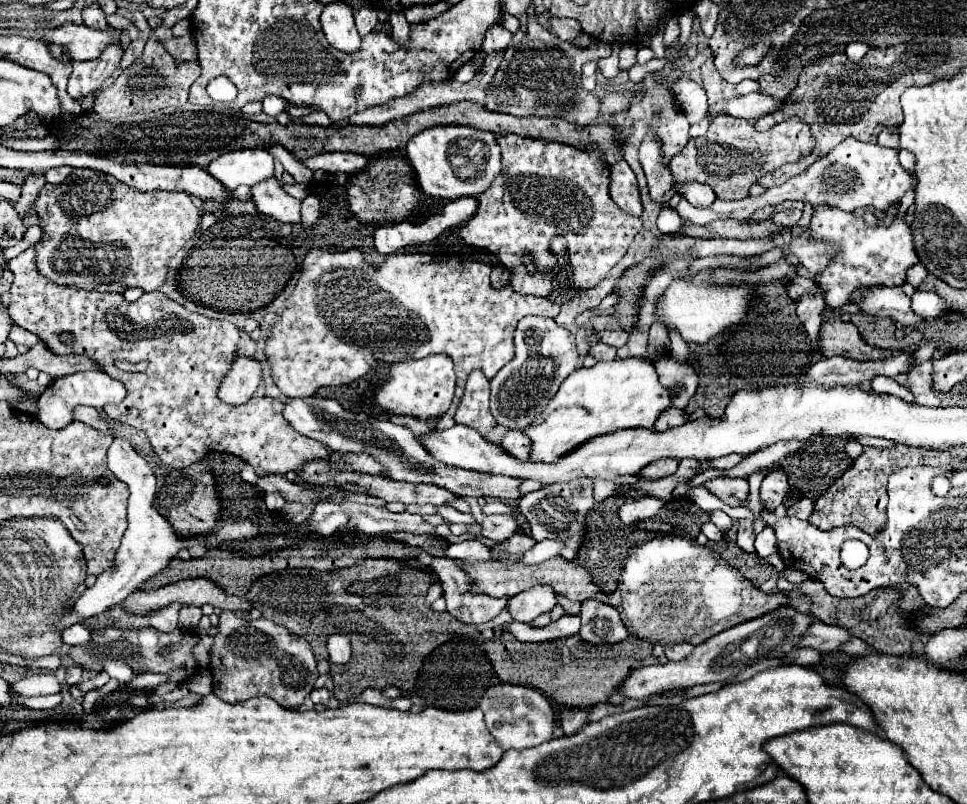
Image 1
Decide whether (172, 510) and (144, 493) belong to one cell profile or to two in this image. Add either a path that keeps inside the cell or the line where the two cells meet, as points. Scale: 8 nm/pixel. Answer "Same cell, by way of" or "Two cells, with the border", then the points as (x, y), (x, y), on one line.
Two cells, with the border (158, 488), (153, 502), (154, 507), (162, 517), (165, 517), (170, 522), (171, 528), (178, 537), (202, 536), (217, 529), (220, 525)

